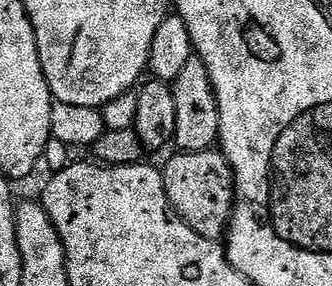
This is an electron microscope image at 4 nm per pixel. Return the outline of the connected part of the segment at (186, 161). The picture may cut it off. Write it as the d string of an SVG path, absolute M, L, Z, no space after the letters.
M219 150L206 152L177 151L162 164L164 193L173 212L202 238L219 241L225 233L229 214L234 206L231 168Z

